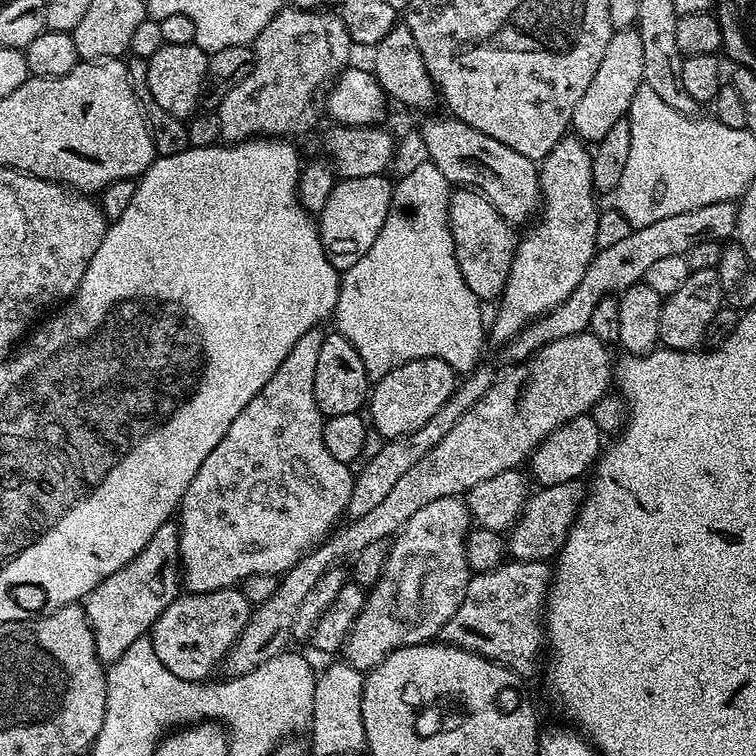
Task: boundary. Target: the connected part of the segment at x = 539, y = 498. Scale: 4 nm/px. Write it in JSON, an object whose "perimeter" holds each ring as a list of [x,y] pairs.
{"perimeter":[[[583,479],[558,482],[539,489],[540,493],[529,495],[520,517],[516,519],[506,536],[506,552],[513,560],[526,562],[551,561],[560,555],[562,546],[572,529],[572,523],[584,505],[586,484]]]}

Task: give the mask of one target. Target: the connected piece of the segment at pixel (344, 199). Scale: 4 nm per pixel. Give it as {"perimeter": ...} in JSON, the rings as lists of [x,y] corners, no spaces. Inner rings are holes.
{"perimeter":[[[387,175],[337,179],[334,190],[330,190],[330,199],[318,213],[318,227],[324,252],[337,270],[354,266],[354,262],[374,246],[374,238],[378,238],[378,230],[382,230],[382,222],[386,222],[392,201],[394,184],[388,179]]]}

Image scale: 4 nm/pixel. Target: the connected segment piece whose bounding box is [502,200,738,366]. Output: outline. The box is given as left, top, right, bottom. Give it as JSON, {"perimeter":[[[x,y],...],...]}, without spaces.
{"perimeter":[[[733,201],[710,202],[710,206],[698,206],[698,210],[686,210],[686,214],[674,214],[671,218],[662,218],[650,226],[632,229],[625,239],[618,241],[614,246],[606,246],[597,251],[596,257],[590,262],[586,274],[582,274],[582,282],[566,298],[566,302],[558,305],[553,312],[539,316],[513,338],[503,345],[502,352],[515,366],[530,359],[539,348],[554,342],[558,338],[570,338],[570,334],[589,331],[590,322],[594,320],[594,308],[598,302],[619,294],[632,284],[639,284],[644,279],[646,270],[654,262],[662,258],[683,256],[689,248],[698,246],[698,242],[718,240],[728,242],[736,236],[737,205]]]}

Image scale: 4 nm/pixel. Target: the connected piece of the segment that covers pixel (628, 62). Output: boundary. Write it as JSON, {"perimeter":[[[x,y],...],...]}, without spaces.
{"perimeter":[[[618,28],[613,31],[610,42],[606,42],[606,54],[598,62],[598,74],[594,82],[586,86],[578,106],[574,106],[571,131],[585,142],[595,142],[610,131],[614,122],[625,119],[634,94],[644,83],[644,63],[642,62],[642,38],[639,28]]]}

